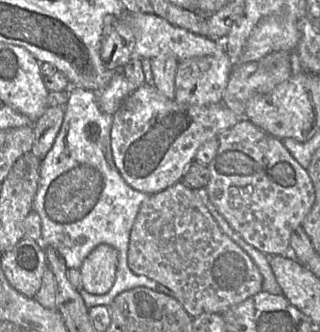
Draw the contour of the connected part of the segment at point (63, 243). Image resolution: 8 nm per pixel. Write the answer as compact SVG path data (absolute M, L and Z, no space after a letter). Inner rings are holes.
M70 87L68 101L60 131L52 148L41 161L40 178L33 202L33 210L41 218L41 241L45 247L54 248L63 258L68 269L79 269L84 259L99 244L109 244L118 252L118 267L112 288L104 295L93 295L86 290L78 291L88 309L107 306L124 291L138 287L158 292L155 281L132 272L128 265L130 234L141 204L149 194L130 187L118 171L111 149L113 116L104 113L98 105L98 93L80 87Z

